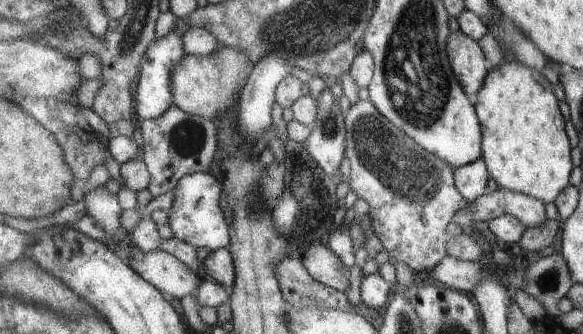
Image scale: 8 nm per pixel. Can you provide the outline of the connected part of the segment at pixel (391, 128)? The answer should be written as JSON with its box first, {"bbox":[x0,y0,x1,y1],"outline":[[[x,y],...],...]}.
{"bbox":[346,100,473,281],"outline":[[[362,100],[346,112],[346,156],[351,164],[350,188],[358,198],[369,204],[373,230],[381,239],[390,256],[409,266],[418,278],[429,281],[431,272],[448,255],[447,226],[459,210],[472,207],[473,201],[466,198],[456,187],[452,164],[429,152],[412,136],[393,124],[371,102]]]}

